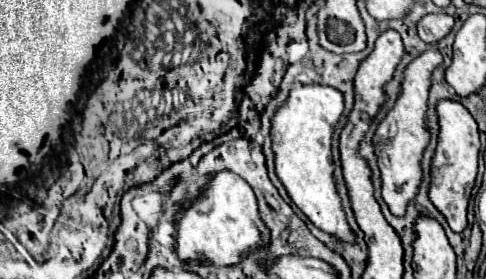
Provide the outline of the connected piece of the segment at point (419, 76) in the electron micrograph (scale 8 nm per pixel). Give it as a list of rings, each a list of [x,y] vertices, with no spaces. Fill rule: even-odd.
[[[432,48],[432,50],[426,50],[424,54],[418,54],[406,66],[400,82],[400,94],[394,106],[384,116],[384,120],[378,124],[378,130],[372,140],[374,154],[378,158],[380,178],[382,178],[382,200],[388,204],[394,216],[404,216],[406,204],[414,198],[418,184],[422,180],[420,160],[430,140],[430,132],[424,126],[424,112],[426,112],[428,90],[430,90],[430,74],[440,62],[442,62],[442,54],[436,48]]]

